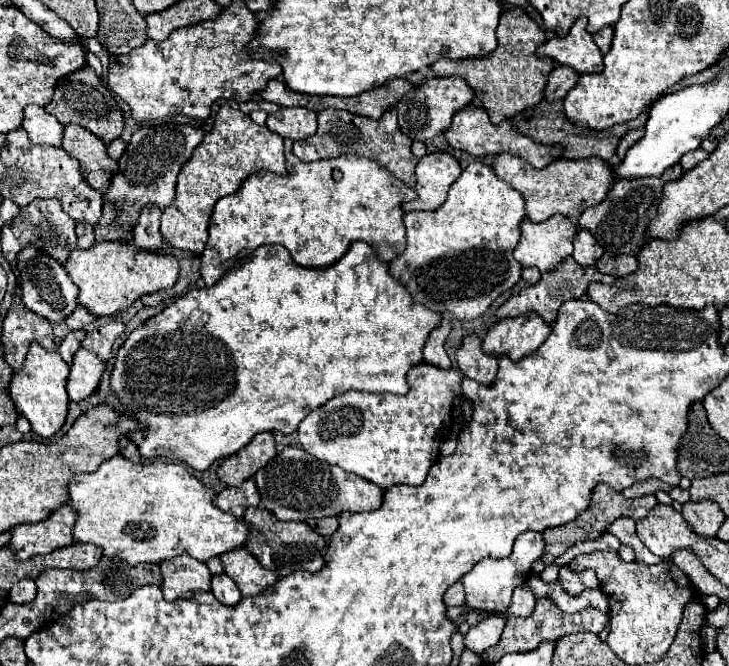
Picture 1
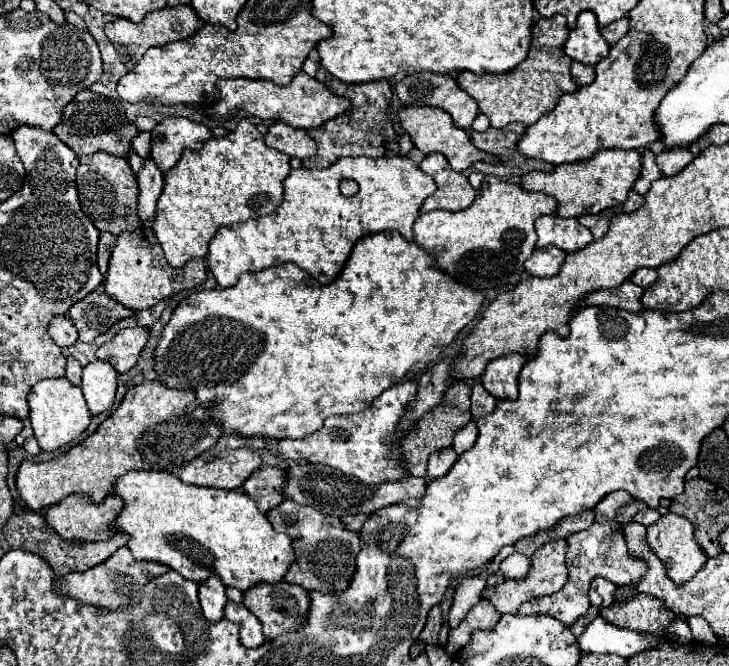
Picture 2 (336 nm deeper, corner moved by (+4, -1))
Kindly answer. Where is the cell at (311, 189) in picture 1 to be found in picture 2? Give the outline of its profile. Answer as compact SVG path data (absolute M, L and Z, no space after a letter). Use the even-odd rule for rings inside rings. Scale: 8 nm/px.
M401 155L379 157L379 159L343 157L327 169L305 169L305 167L293 169L283 185L285 185L283 203L281 207L277 207L277 211L273 211L267 217L259 217L255 221L221 227L217 235L211 239L207 265L221 287L233 287L237 283L237 277L245 271L261 271L261 269L281 265L287 261L299 265L319 283L331 283L341 273L353 245L361 237L373 235L385 229L397 229L407 241L413 241L413 223L419 217L419 209L423 201L435 191L433 177L425 175L409 157L401 157ZM343 179L357 181L359 193L353 197L343 197L339 193L339 183Z

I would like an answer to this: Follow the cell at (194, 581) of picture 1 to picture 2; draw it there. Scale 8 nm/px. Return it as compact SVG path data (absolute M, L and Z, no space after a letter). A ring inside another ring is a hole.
M211 575L207 581L199 583L199 601L203 615L211 623L223 619L223 607L227 603L227 595L225 595L225 585L221 583L221 579L217 579L217 575Z

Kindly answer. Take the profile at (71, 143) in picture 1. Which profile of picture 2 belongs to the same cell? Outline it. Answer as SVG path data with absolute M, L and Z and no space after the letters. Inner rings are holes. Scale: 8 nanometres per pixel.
M109 153L85 155L79 159L77 169L77 189L81 209L99 231L109 231L111 235L121 235L125 231L135 231L143 223L137 219L137 177L133 175L125 157L115 157Z

